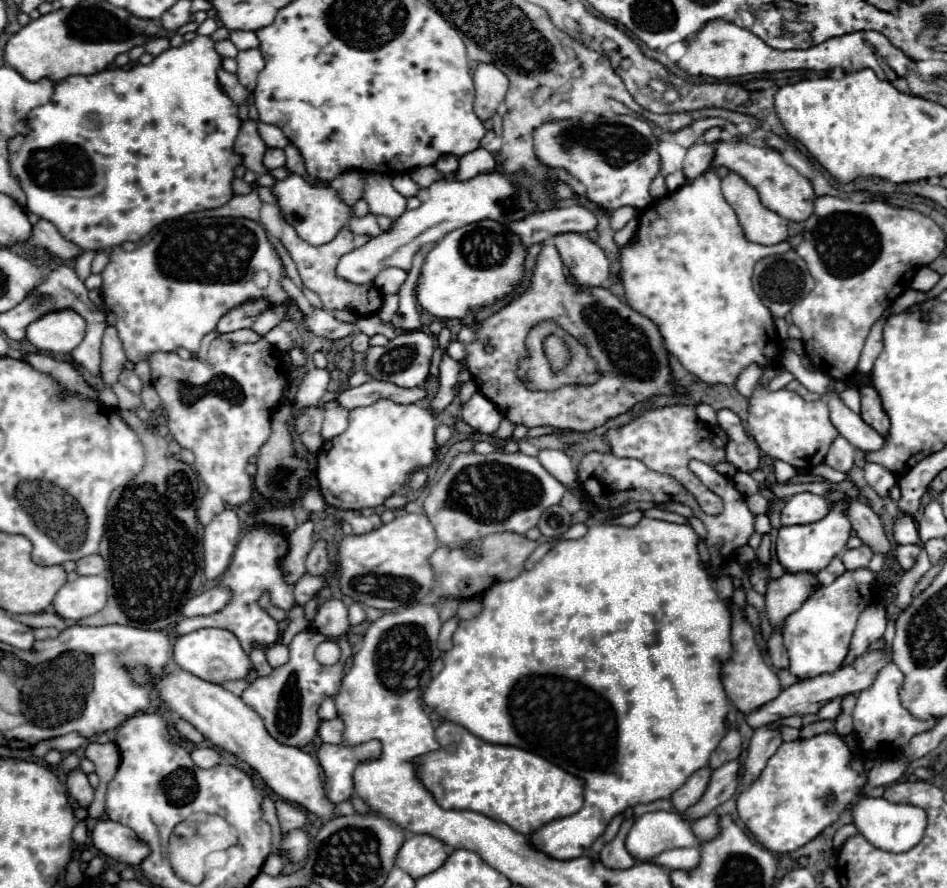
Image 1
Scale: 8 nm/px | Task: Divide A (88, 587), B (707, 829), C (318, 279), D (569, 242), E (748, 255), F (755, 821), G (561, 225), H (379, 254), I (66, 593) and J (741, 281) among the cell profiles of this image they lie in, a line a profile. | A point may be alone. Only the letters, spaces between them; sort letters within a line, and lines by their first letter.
A I
B
C
D
E J
F
G
H

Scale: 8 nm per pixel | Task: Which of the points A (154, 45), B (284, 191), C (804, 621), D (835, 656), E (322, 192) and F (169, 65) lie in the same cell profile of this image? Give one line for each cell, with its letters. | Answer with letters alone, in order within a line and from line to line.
A
B E
C D
F

